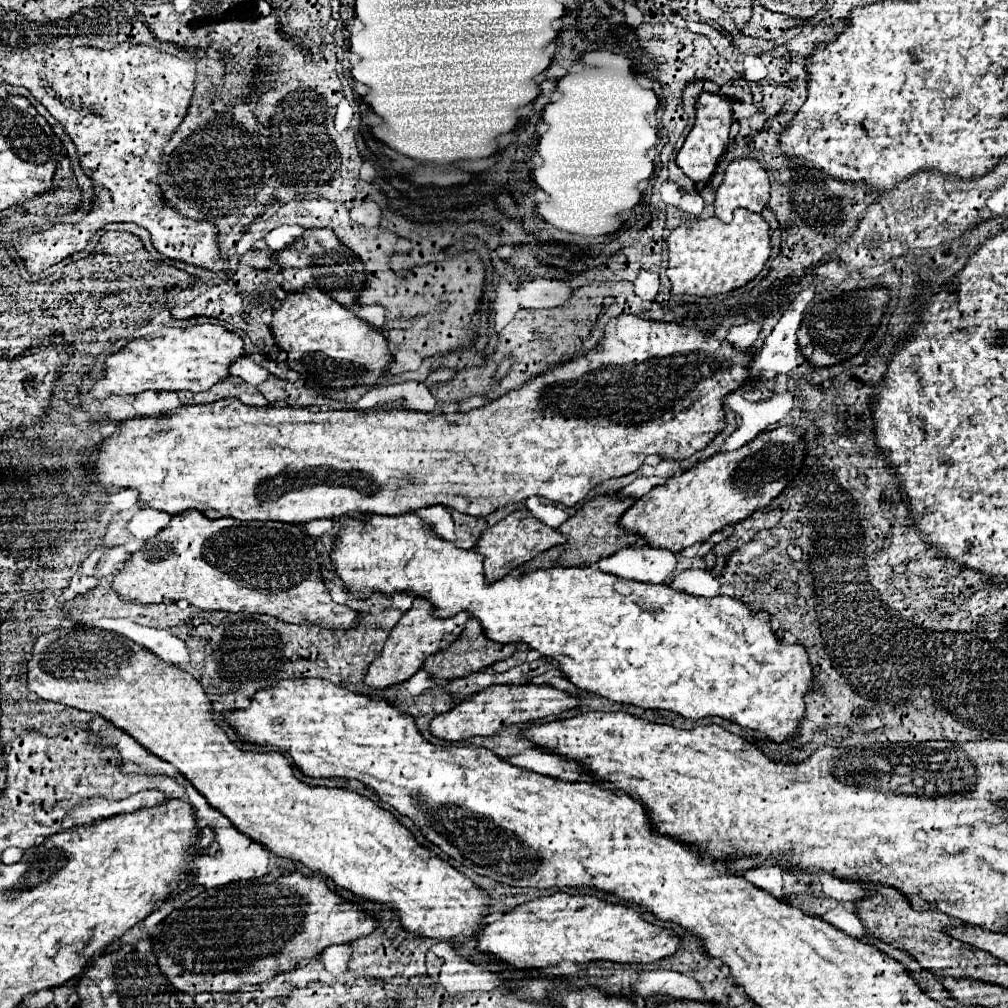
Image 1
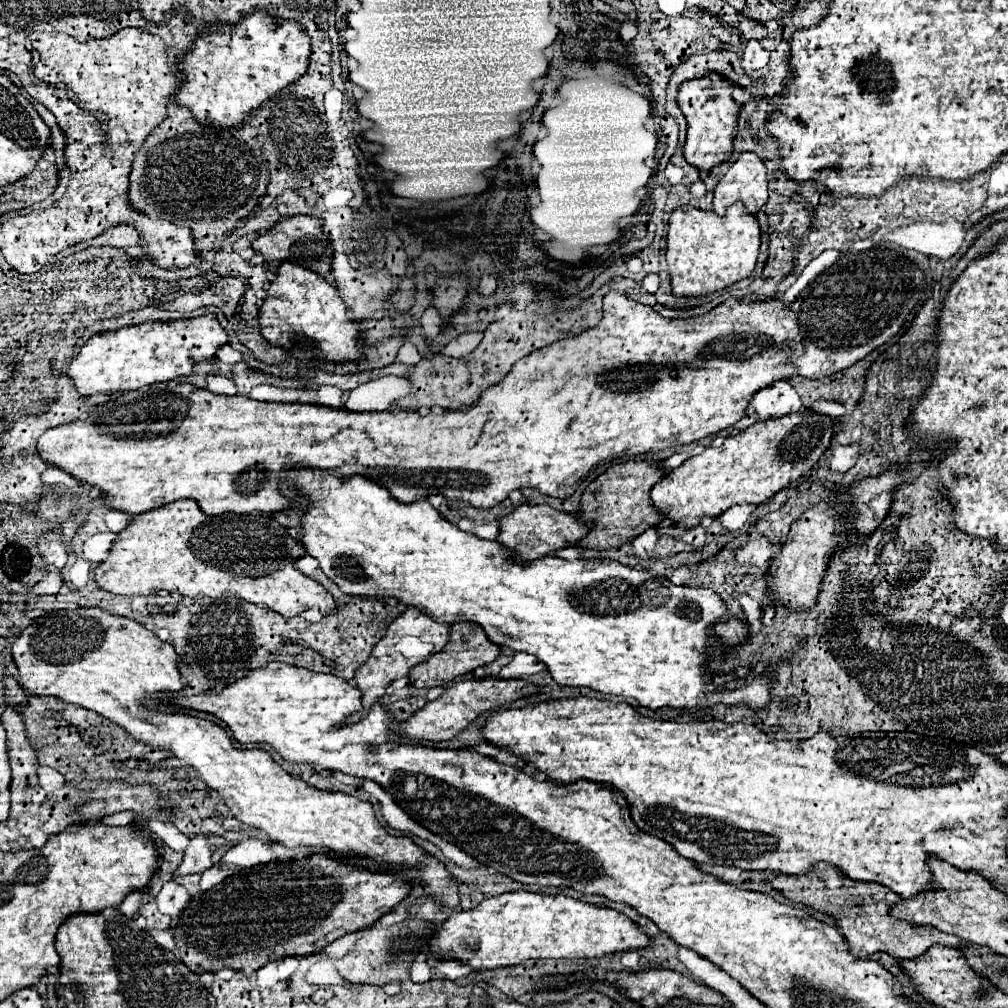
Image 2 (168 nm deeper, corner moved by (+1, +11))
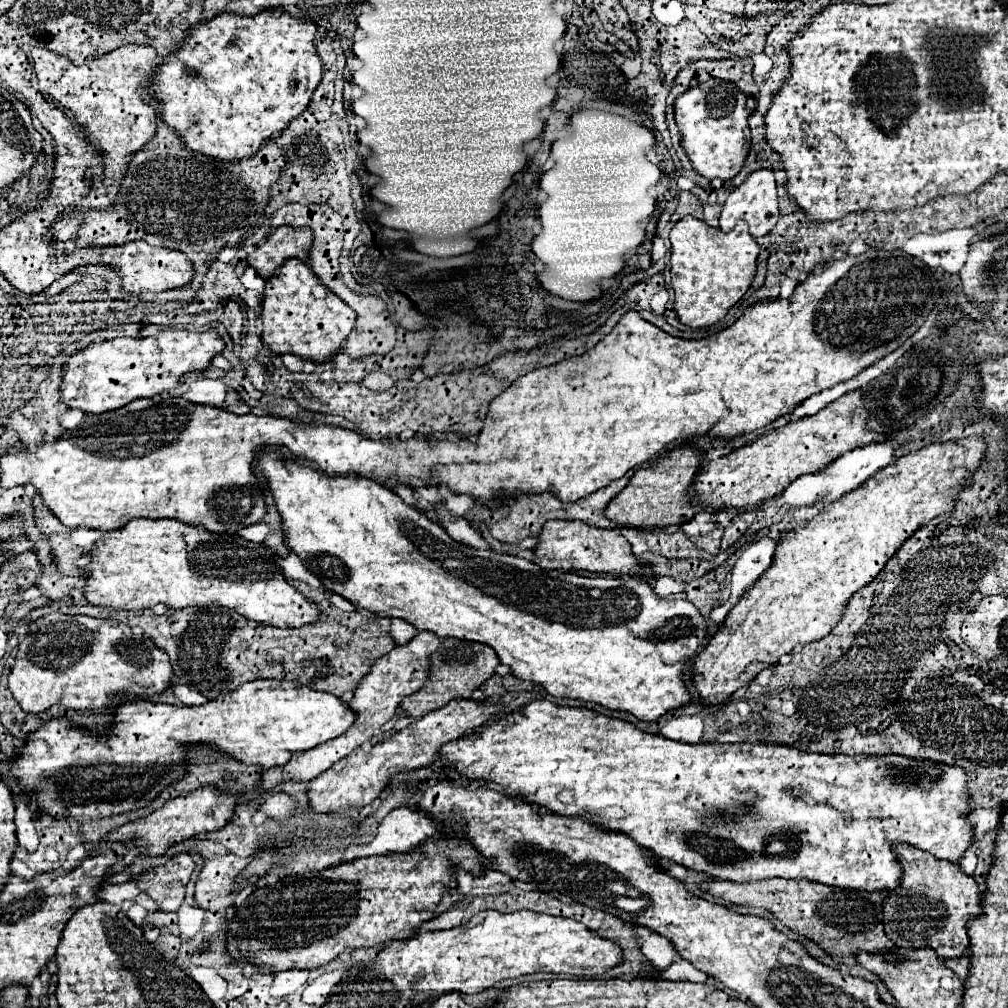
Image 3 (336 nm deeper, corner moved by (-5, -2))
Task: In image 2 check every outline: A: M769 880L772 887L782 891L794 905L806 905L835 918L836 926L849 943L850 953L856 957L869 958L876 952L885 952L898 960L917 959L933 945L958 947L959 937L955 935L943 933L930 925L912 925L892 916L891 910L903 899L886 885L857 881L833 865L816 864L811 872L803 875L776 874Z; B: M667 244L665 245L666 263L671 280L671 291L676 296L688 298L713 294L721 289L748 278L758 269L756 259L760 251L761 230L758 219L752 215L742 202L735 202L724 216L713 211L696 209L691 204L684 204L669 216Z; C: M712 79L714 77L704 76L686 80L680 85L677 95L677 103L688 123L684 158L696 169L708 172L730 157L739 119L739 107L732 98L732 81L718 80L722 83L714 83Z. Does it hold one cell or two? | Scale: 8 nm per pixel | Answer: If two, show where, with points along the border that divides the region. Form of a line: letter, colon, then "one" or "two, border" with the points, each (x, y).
A: one
B: one
C: one

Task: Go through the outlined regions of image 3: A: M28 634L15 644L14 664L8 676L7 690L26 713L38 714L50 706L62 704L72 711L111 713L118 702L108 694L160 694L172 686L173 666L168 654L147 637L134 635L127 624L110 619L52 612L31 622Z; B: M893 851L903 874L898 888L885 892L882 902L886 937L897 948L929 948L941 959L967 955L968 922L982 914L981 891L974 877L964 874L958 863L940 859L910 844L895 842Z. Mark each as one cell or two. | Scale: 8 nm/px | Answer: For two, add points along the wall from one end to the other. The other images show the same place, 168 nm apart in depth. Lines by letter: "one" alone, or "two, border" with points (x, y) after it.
A: one
B: one

